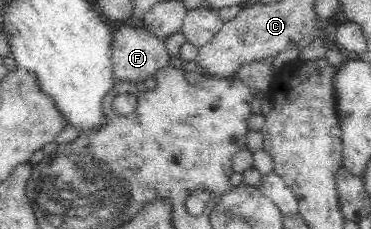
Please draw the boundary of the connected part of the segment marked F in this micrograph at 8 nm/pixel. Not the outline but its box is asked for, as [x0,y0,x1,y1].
[112,23,173,85]

